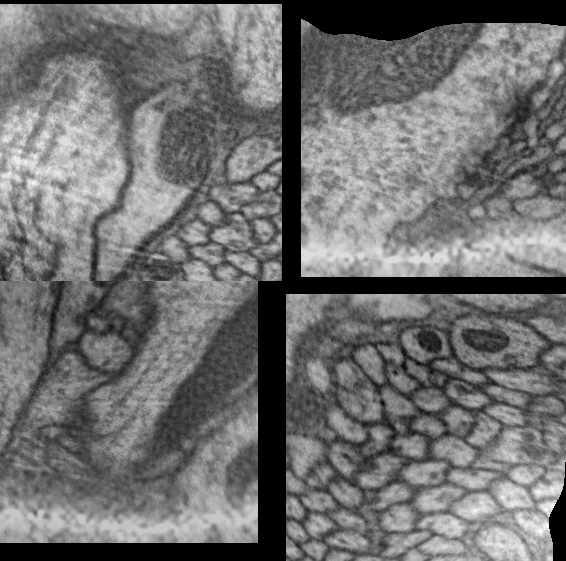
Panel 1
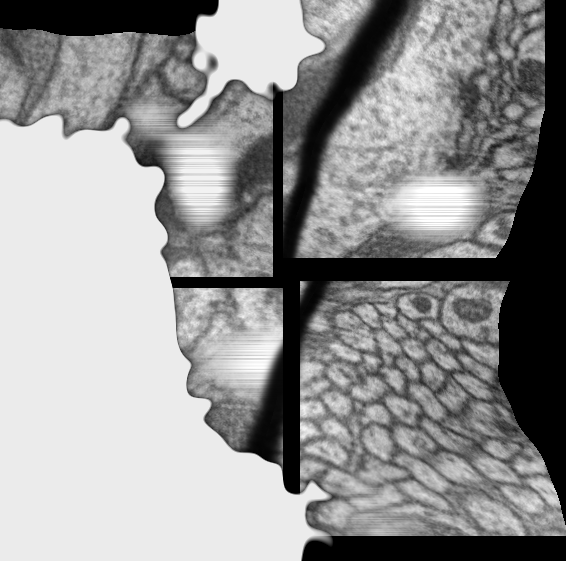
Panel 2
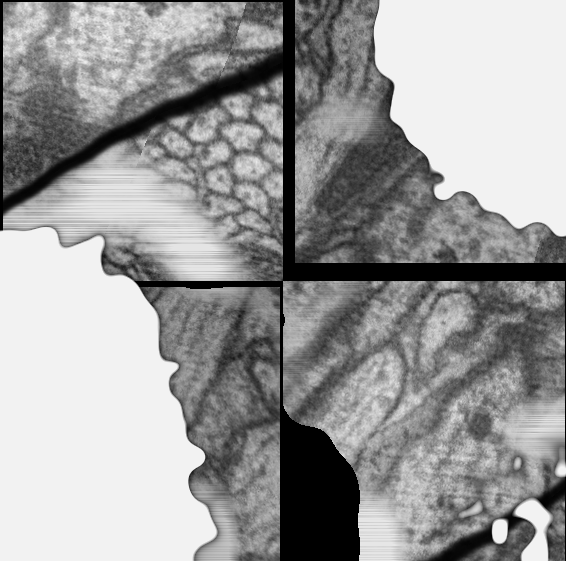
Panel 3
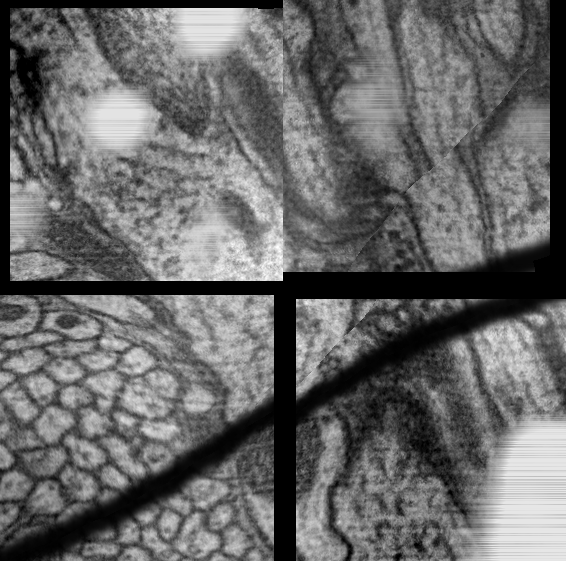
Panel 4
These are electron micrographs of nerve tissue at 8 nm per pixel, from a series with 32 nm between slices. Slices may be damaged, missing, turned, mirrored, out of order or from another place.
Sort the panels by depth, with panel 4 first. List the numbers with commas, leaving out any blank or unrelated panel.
4, 2, 1, 3

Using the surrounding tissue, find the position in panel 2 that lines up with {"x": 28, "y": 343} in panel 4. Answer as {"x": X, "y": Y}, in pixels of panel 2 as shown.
{"x": 443, "y": 337}

